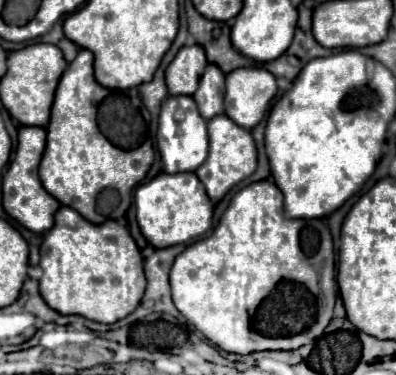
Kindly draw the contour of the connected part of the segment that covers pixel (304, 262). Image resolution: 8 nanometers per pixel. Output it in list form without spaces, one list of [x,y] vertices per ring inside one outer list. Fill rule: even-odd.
[[[264,179],[240,189],[212,235],[186,247],[170,269],[172,301],[176,309],[216,347],[246,355],[268,349],[298,349],[318,339],[332,319],[338,293],[336,254],[322,219],[290,219],[284,215],[284,195],[274,181]]]

